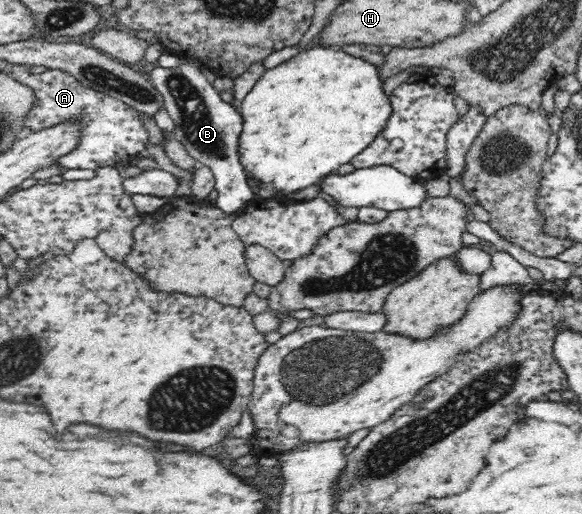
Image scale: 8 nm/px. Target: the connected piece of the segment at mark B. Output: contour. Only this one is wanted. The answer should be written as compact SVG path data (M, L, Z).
M191 58L185 66L177 68L161 68L156 64L149 72L150 81L163 95L164 108L173 119L173 136L199 166L206 166L214 174L218 194L215 206L225 212L236 213L255 198L254 192L245 183L245 167L239 159L243 117L233 104L223 101L219 91L201 73L200 65Z

